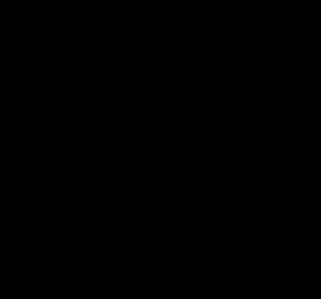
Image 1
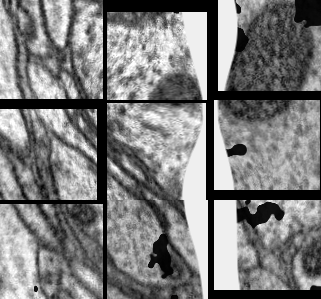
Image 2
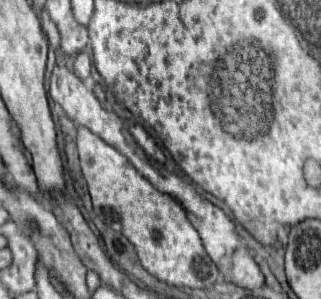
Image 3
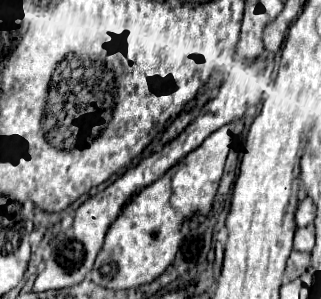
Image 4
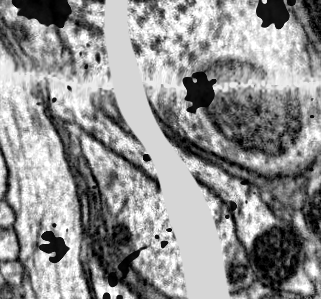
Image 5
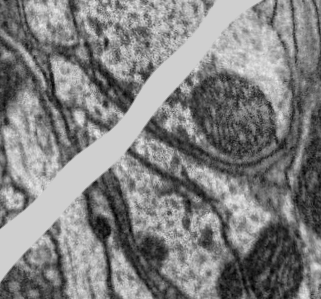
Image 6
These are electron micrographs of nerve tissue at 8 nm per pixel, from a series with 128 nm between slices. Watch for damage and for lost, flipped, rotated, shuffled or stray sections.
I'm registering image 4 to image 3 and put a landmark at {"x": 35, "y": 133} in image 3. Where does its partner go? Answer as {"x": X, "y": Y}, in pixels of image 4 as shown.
{"x": 279, "y": 131}

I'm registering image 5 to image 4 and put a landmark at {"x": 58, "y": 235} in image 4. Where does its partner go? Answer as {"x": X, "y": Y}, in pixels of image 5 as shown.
{"x": 277, "y": 234}

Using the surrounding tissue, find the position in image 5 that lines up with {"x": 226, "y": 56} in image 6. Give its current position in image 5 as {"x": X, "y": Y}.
{"x": 228, "y": 43}

